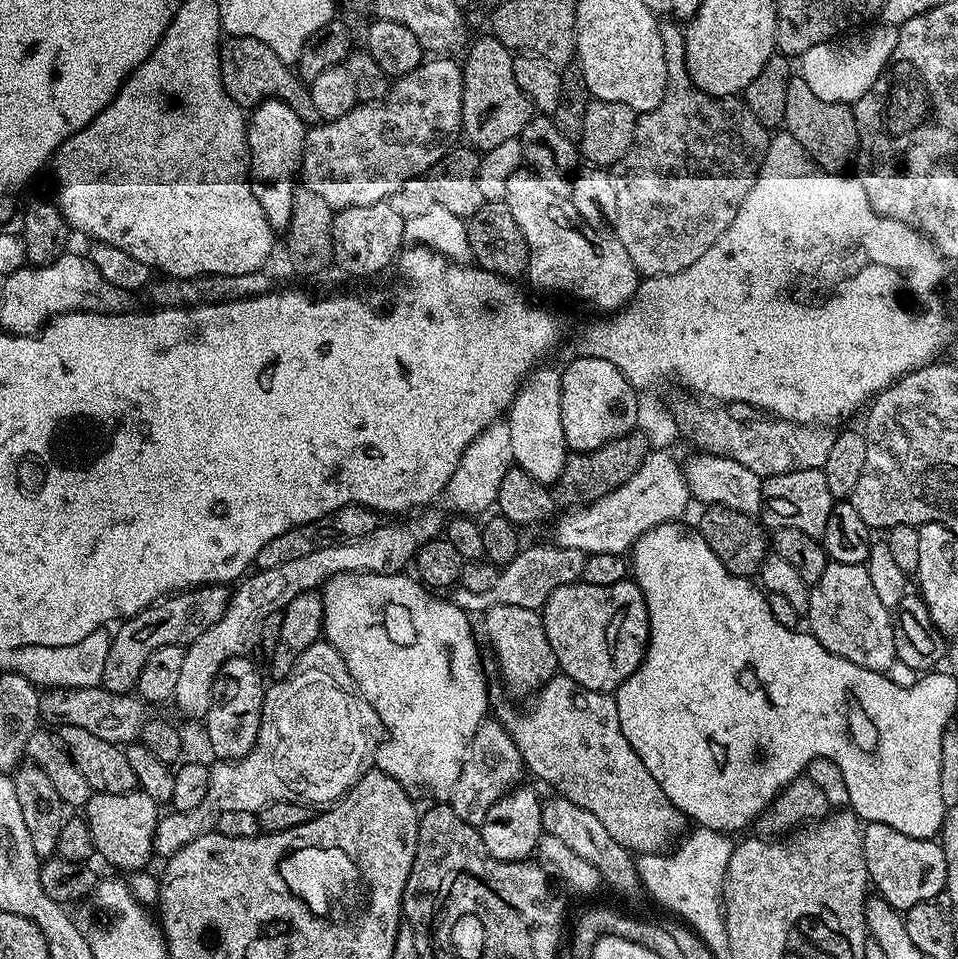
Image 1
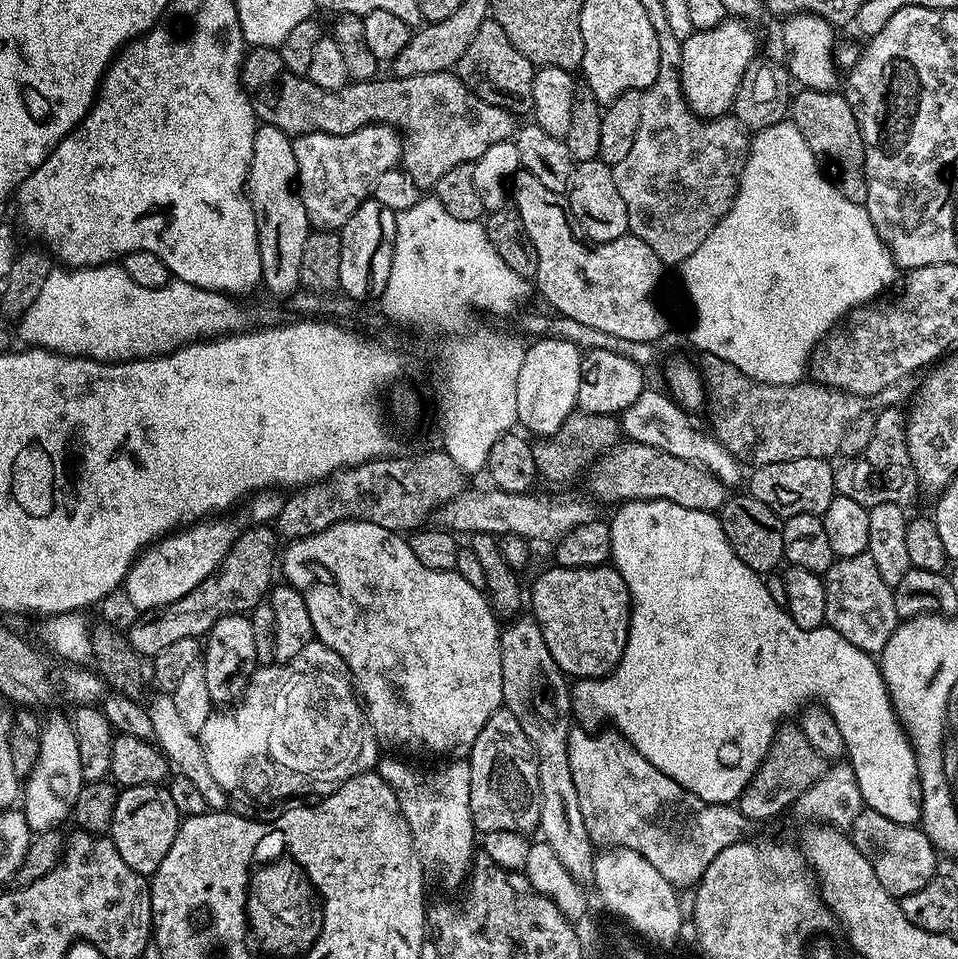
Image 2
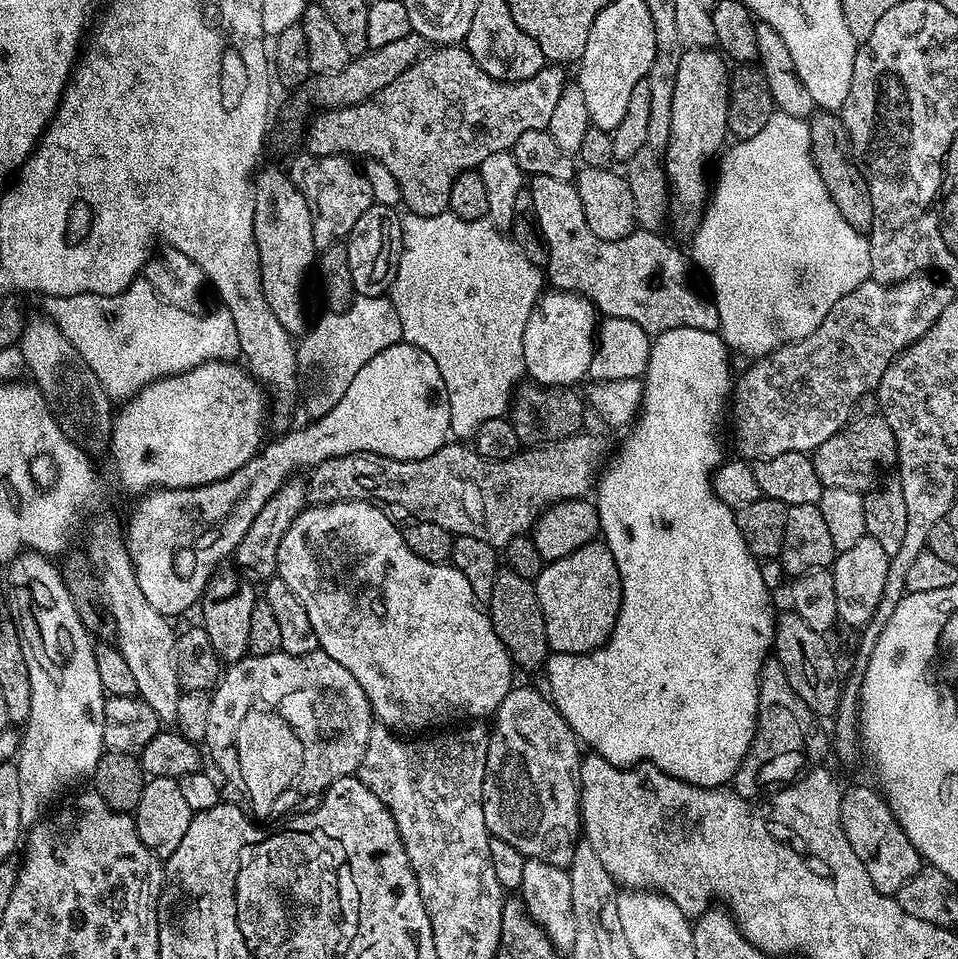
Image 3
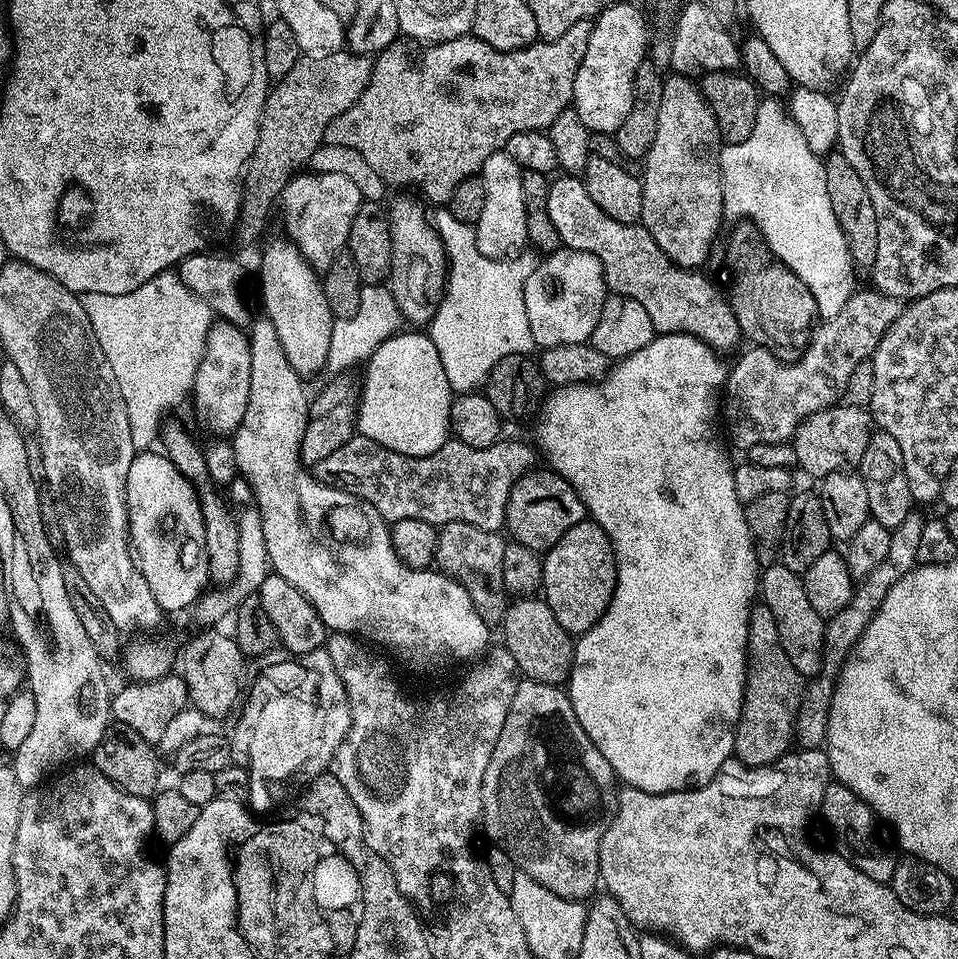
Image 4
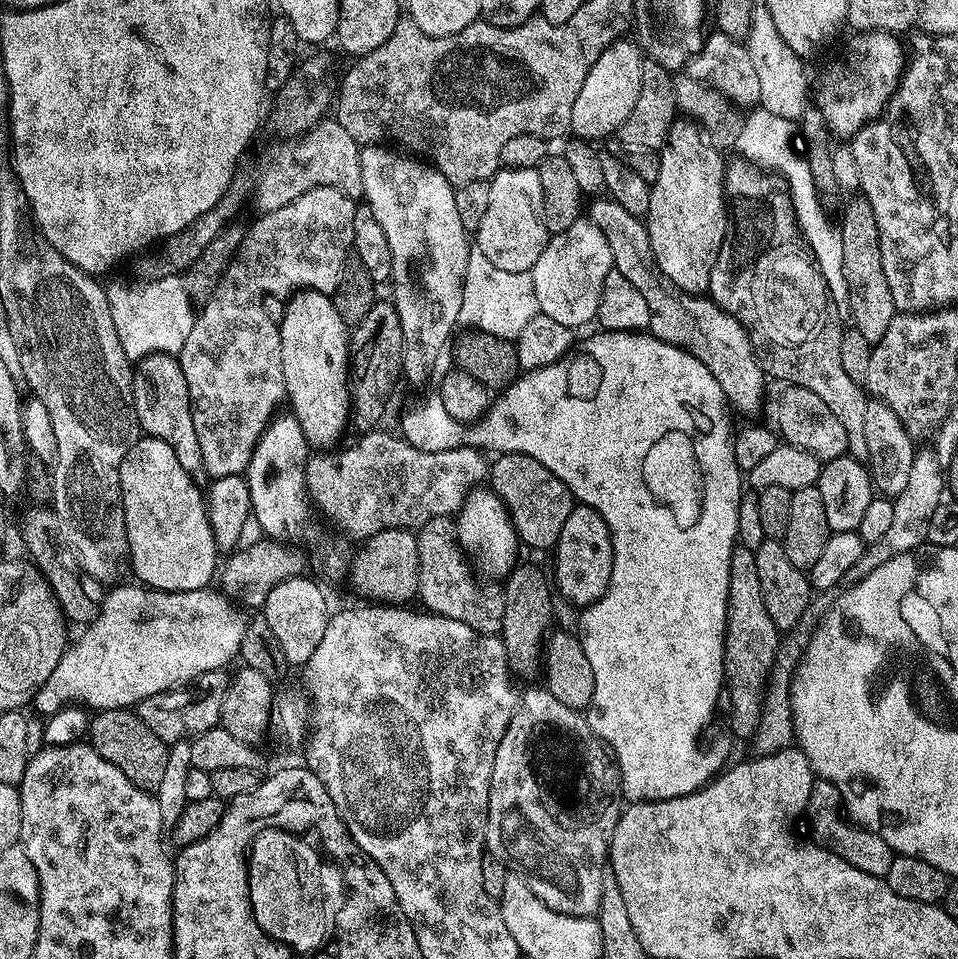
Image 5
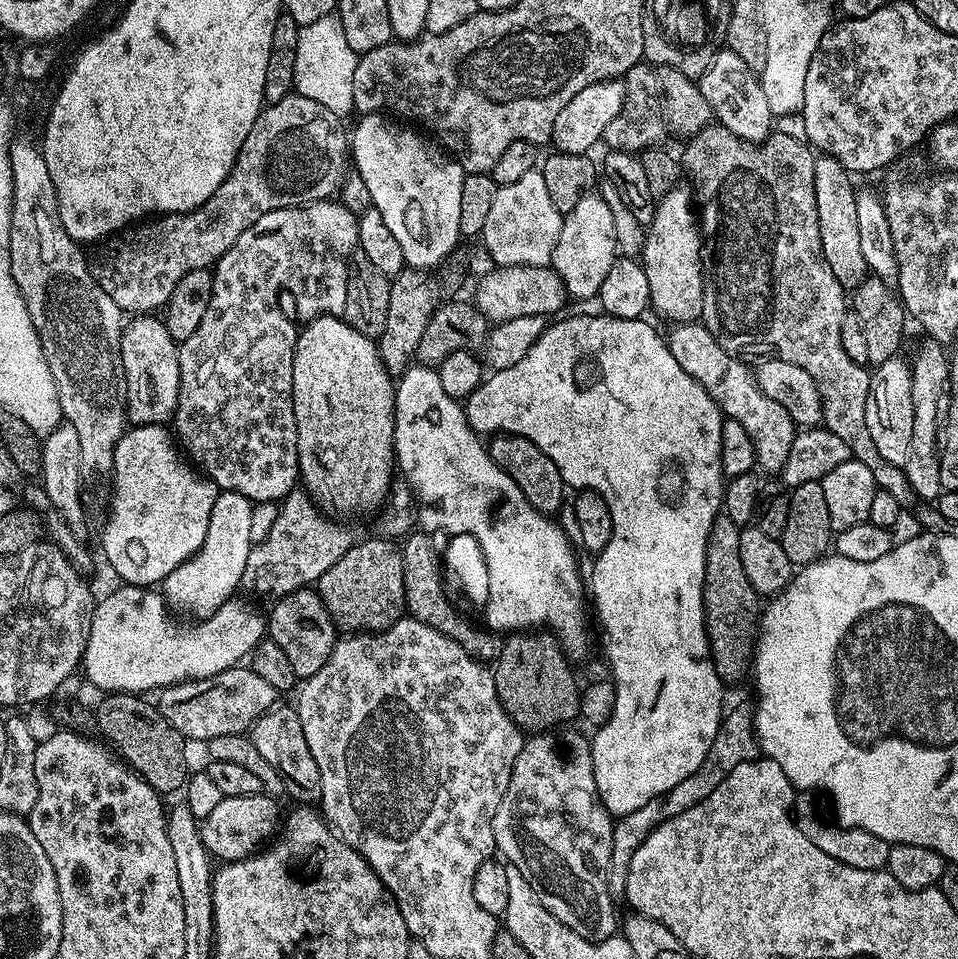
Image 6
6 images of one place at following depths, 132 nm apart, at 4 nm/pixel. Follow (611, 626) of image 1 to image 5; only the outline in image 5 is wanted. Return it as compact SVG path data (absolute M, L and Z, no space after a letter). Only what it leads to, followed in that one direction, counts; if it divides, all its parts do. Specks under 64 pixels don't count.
M577 503L570 510L570 518L566 518L566 523L562 526L562 534L558 534L558 542L554 549L556 555L556 580L554 576L554 588L560 592L572 604L587 606L598 602L606 594L610 586L610 574L614 570L614 546L612 545L612 535L598 510L590 506Z

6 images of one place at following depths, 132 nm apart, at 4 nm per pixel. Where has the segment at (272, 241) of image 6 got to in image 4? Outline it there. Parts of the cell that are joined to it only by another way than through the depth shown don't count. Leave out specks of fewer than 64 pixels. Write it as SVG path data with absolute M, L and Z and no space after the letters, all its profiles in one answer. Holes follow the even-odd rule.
M304 170L293 176L292 181L284 187L279 203L282 208L284 204L287 239L296 245L308 260L308 265L322 274L339 252L345 251L350 226L354 222L354 214L358 214L362 197L358 186L343 174ZM213 323L190 396L196 399L196 408L208 419L209 426L220 435L217 437L231 437L242 422L242 414L246 414L246 402L250 402L250 346L243 327Z

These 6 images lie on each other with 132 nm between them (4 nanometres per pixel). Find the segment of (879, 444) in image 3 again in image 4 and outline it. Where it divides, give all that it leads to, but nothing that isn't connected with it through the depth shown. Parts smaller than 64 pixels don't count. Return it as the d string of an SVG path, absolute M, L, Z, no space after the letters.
M847 402L822 410L801 422L794 437L796 464L804 467L815 478L823 478L835 472L859 469L862 456L870 446L874 431L872 413Z

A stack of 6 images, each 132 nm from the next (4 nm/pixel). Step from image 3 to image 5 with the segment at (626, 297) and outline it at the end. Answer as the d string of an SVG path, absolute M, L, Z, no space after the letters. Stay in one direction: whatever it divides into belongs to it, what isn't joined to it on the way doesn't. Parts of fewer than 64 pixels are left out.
M596 198L589 204L592 205L589 208L587 205L587 219L596 224L602 234L606 234L614 271L623 274L632 285L638 286L642 298L646 298L646 306L650 306L648 328L651 335L670 346L678 346L694 354L694 358L698 358L698 362L702 362L702 366L706 366L706 370L718 378L722 394L735 411L736 408L740 412L754 411L764 396L766 373L760 367L744 327L707 295L682 290L674 286L666 274L662 274L650 246L648 225L641 217L630 214L630 210L622 210L622 206L618 206L618 202L611 198Z

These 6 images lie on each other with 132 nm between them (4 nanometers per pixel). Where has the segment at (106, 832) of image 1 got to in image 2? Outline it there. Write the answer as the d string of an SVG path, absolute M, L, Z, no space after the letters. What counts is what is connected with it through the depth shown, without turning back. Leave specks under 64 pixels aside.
M143 784L120 788L112 815L110 835L114 846L118 846L118 854L122 854L122 862L126 862L126 866L130 866L130 870L140 876L153 876L158 866L162 866L162 858L166 858L166 853L178 834L181 819L178 806L174 806L174 798L170 798L167 787Z

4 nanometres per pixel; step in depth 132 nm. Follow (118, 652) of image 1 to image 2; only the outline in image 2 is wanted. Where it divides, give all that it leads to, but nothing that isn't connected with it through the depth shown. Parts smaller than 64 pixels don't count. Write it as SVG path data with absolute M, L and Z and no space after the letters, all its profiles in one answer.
M248 526L241 531L230 546L226 558L190 594L170 602L165 608L155 608L152 612L141 612L136 621L126 629L128 645L141 658L158 655L166 646L182 638L204 638L208 631L223 616L238 616L251 613L267 597L273 587L272 567L278 564L278 536L268 526Z

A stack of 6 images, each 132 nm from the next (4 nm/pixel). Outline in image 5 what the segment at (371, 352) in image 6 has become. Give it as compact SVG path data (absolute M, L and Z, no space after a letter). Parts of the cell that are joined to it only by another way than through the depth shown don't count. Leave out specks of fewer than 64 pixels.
M309 288L296 290L287 297L284 316L278 321L282 338L282 374L286 382L286 400L292 408L291 415L302 426L309 445L316 450L328 450L336 438L334 432L348 424L348 413L351 411L350 393L350 328L344 323L342 314L334 306L331 295L326 292L315 292Z

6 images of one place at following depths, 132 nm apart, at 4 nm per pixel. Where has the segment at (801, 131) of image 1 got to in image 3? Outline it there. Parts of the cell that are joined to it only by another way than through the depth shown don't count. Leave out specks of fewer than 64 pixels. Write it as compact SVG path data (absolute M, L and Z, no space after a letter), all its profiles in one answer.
M816 110L810 116L808 133L810 134L812 160L816 164L818 174L822 178L830 198L834 198L834 206L838 206L842 218L846 218L846 222L850 222L850 226L861 230L871 229L874 206L870 202L870 190L866 186L866 178L862 174L862 170L852 159L852 143L846 134L843 120L837 113Z

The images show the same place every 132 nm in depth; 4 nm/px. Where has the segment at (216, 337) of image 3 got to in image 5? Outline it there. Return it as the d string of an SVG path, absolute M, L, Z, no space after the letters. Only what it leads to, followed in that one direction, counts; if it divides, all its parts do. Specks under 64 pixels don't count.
M179 275L160 276L157 280L146 281L145 284L109 283L106 291L110 318L114 318L118 342L122 344L122 350L129 361L139 362L143 356L155 352L176 356L182 350L182 346L186 346L186 337L190 335L197 313Z

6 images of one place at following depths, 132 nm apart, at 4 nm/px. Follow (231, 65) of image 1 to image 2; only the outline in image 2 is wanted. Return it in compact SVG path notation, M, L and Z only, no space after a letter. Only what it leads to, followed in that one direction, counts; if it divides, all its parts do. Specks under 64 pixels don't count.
M252 48L247 53L240 67L240 85L244 87L244 93L248 95L250 106L254 110L257 121L260 124L269 124L270 126L279 126L283 132L295 138L302 134L310 134L311 132L325 132L326 134L350 134L354 130L358 130L367 124L389 124L390 127L396 129L402 134L402 167L406 174L410 174L410 178L414 178L416 185L422 190L435 189L438 178L442 178L442 174L446 174L446 170L454 170L454 166L462 166L475 162L479 156L486 154L486 150L490 150L490 146L494 146L494 142L502 142L503 140L513 139L514 133L518 127L517 117L513 113L508 112L504 108L499 108L478 98L470 89L465 86L455 71L439 72L438 74L418 74L414 78L377 78L375 80L358 80L349 82L343 88L334 90L322 90L322 86L314 86L314 82L307 78L301 78L298 74L294 74L290 70L284 68L284 63L280 57L279 51L275 48Z

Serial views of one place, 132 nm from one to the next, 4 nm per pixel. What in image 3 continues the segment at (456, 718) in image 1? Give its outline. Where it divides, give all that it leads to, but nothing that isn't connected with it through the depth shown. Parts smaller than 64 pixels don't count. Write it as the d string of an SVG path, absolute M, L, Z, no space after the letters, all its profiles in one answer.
M340 500L337 504L317 504L305 507L304 511L290 522L290 530L282 538L282 546L278 546L278 562L276 563L278 578L294 590L294 598L302 602L306 615L310 617L310 626L314 626L314 634L318 634L319 651L324 652L338 666L346 666L358 686L366 694L372 707L373 717L383 727L392 729L397 734L424 734L431 724L444 724L455 716L472 716L468 718L491 717L496 707L506 698L508 691L514 687L512 672L514 665L508 656L507 648L499 641L491 626L491 618L487 611L478 603L474 590L470 590L470 582L466 582L466 574L462 574L451 563L435 564L426 562L426 558L418 558L410 546L406 546L404 533L398 527L397 521L374 504L365 500Z

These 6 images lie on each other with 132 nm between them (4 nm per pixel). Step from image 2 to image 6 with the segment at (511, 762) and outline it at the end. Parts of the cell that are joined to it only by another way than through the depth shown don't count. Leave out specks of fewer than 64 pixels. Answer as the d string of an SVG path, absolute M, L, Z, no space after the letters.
M572 726L529 735L512 767L506 794L492 813L495 851L501 852L499 855L505 861L518 866L522 878L526 878L534 894L538 894L538 902L542 902L542 906L546 906L560 924L587 940L605 940L618 932L618 916L616 920L616 910L612 906L614 899L608 893L605 880L613 823L613 817L606 810L594 782L589 737L575 732Z

